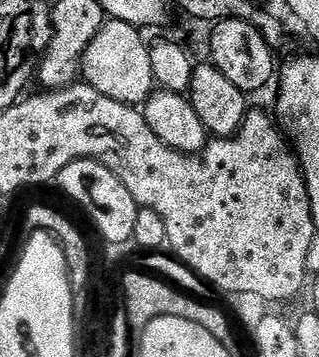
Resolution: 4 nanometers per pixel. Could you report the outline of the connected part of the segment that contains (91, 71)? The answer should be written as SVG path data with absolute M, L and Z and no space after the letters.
M114 20L104 21L103 26L93 36L83 54L81 78L86 85L97 88L101 96L109 96L127 106L138 107L147 101L156 89L153 68L149 65L151 47L148 39L143 39L136 27Z

